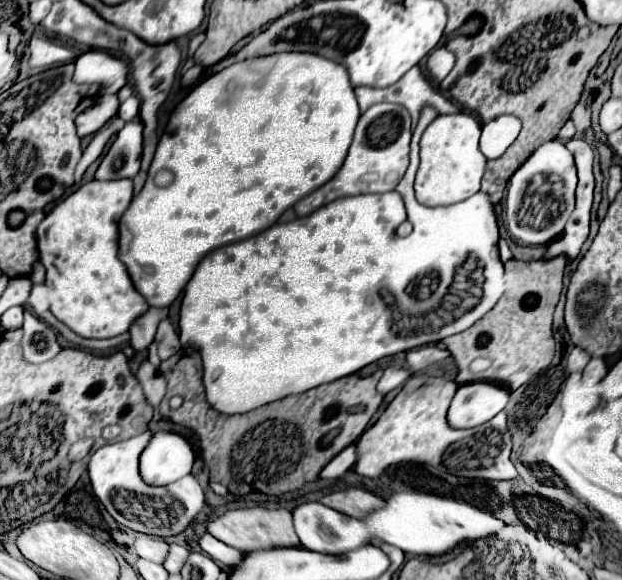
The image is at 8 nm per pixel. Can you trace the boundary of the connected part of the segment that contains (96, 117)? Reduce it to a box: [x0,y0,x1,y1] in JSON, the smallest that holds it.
[76,95,120,135]

